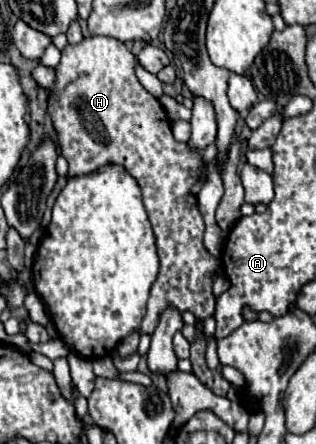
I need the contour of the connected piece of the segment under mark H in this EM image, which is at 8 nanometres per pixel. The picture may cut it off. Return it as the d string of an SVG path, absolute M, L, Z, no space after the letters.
M87 37L77 45L67 45L61 51L61 61L55 67L55 85L51 87L47 111L51 115L53 127L57 131L57 145L61 155L69 163L69 175L87 175L97 171L107 163L123 165L141 185L143 203L153 225L157 255L159 255L159 275L151 287L151 297L147 303L147 315L141 323L141 331L151 335L157 327L159 315L167 305L175 305L181 313L193 311L199 321L207 319L215 311L213 297L213 273L219 267L219 259L215 259L203 247L203 217L197 207L197 197L189 191L191 185L197 183L197 175L201 169L201 155L197 151L189 151L185 143L177 143L171 133L171 123L161 107L161 103L139 83L135 75L137 59L125 47L125 43L111 37Z

